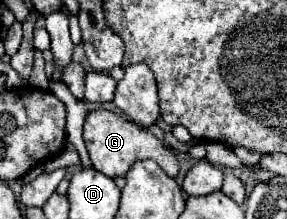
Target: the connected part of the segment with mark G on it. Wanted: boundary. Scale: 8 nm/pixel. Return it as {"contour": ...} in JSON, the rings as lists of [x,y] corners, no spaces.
{"contour":[[[90,111],[86,115],[84,121],[84,141],[86,141],[86,149],[90,153],[90,159],[94,163],[94,169],[98,169],[100,173],[108,175],[108,177],[120,177],[126,175],[130,165],[134,165],[136,161],[142,159],[152,159],[156,161],[170,177],[176,177],[180,171],[180,163],[176,159],[176,153],[158,137],[154,137],[146,127],[140,127],[112,111]]]}

